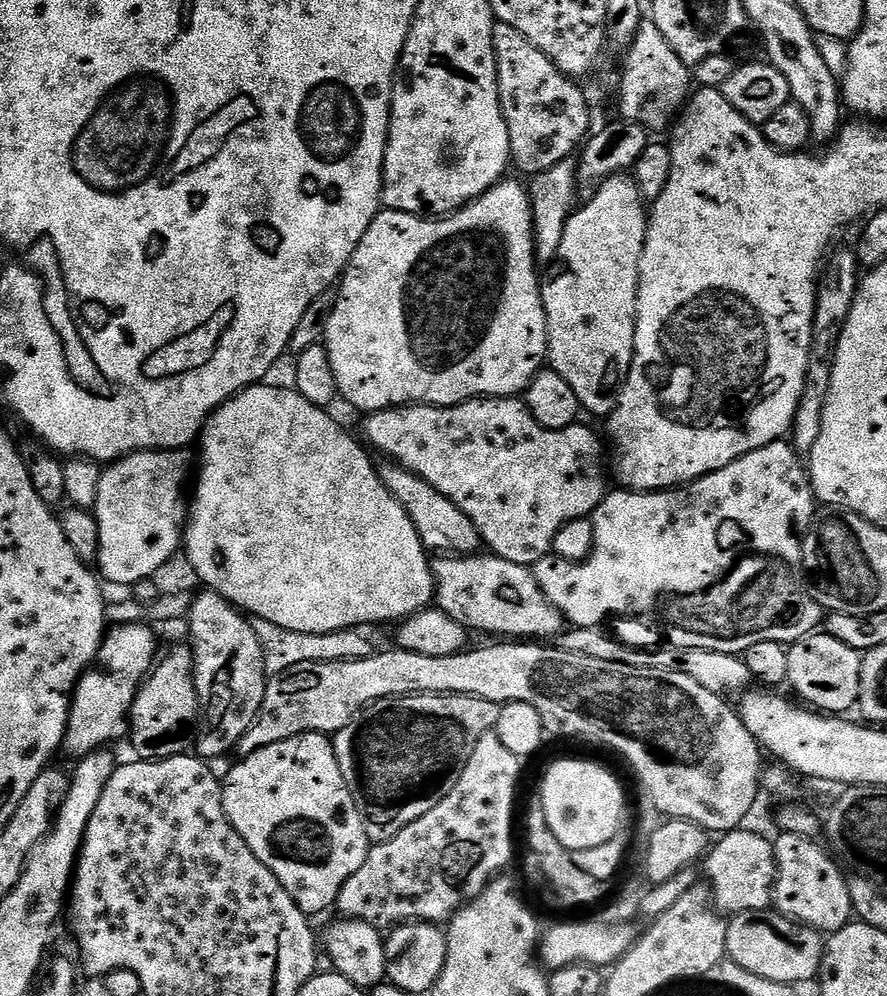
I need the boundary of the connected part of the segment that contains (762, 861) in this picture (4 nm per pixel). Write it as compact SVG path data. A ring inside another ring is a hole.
M748 826L725 832L717 840L720 841L709 847L702 864L715 907L724 914L769 911L773 907L772 891L778 871L775 843L760 832L751 832Z

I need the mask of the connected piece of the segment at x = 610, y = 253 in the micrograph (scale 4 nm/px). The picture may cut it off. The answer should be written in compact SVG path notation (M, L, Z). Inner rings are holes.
M628 174L610 177L596 191L594 198L581 203L566 222L566 234L562 234L562 246L556 255L558 267L555 271L557 270L557 272L549 280L547 277L540 289L542 302L546 310L546 322L548 323L547 363L550 365L551 371L562 374L562 378L566 378L566 382L570 382L570 390L574 390L574 394L578 394L578 402L581 409L587 415L589 412L590 415L601 416L601 418L611 416L612 411L616 409L616 401L620 395L620 390L628 378L628 372L632 369L634 342L636 341L636 295L638 294L638 286L640 285L640 263L642 262L644 243L646 242L646 234L648 233L648 217L649 213L646 211L646 201L640 195L640 188L636 185L635 179Z

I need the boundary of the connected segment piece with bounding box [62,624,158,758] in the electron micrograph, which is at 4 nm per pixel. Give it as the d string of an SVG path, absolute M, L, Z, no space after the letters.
M118 624L107 629L94 666L80 677L72 693L72 709L62 745L63 755L83 758L107 749L115 740L125 739L130 728L132 704L141 684L148 678L157 659L156 636L147 624Z

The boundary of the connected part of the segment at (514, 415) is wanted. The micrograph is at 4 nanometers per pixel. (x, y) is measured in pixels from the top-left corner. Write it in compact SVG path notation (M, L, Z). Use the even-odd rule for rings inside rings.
M481 398L478 400L467 400L465 404L453 404L450 408L437 408L431 404L413 404L411 406L405 406L402 408L387 408L381 412L371 413L367 417L368 420L364 424L364 432L368 435L367 443L371 445L373 449L377 448L378 451L384 455L389 461L395 462L403 466L406 470L410 470L414 474L418 474L426 482L430 482L430 486L434 486L434 490L438 490L438 494L446 494L446 498L450 498L450 502L454 502L454 506L458 506L458 510L462 510L462 514L466 514L466 518L470 518L470 522L474 522L474 526L478 526L478 534L480 535L481 541L486 545L487 551L489 553L501 556L506 562L514 562L515 564L527 564L529 566L534 566L538 563L543 556L549 555L552 552L552 543L554 538L558 534L558 530L562 530L562 526L566 526L566 522L574 522L575 520L582 520L591 517L592 513L595 512L596 507L604 501L606 493L609 491L610 485L604 481L604 464L606 468L606 448L600 445L600 440L591 432L590 429L584 425L584 422L577 422L569 426L569 428L563 428L562 430L550 430L546 426L542 426L534 419L530 414L527 403L520 398Z

